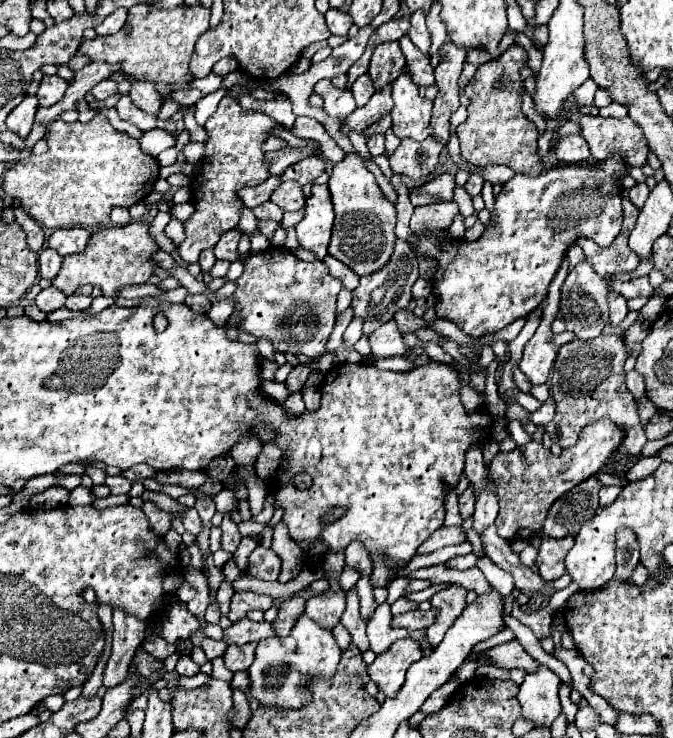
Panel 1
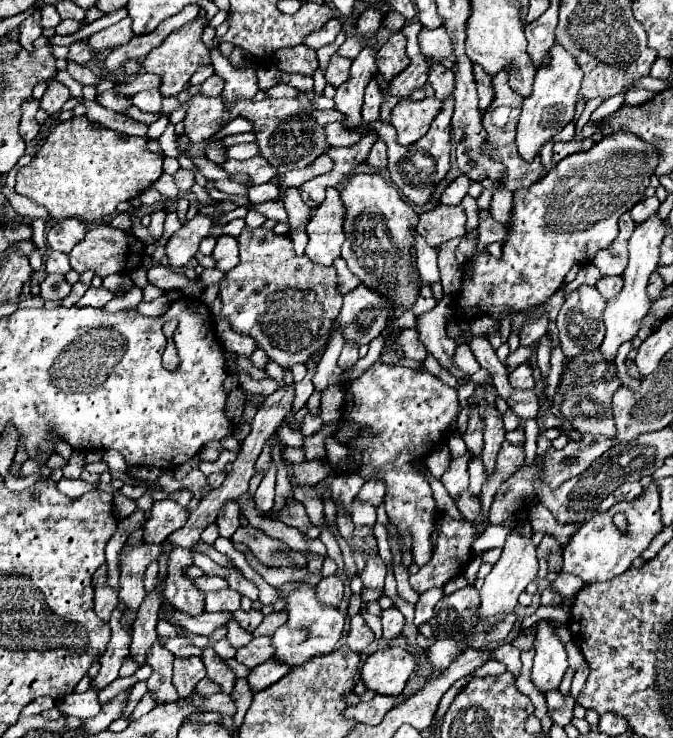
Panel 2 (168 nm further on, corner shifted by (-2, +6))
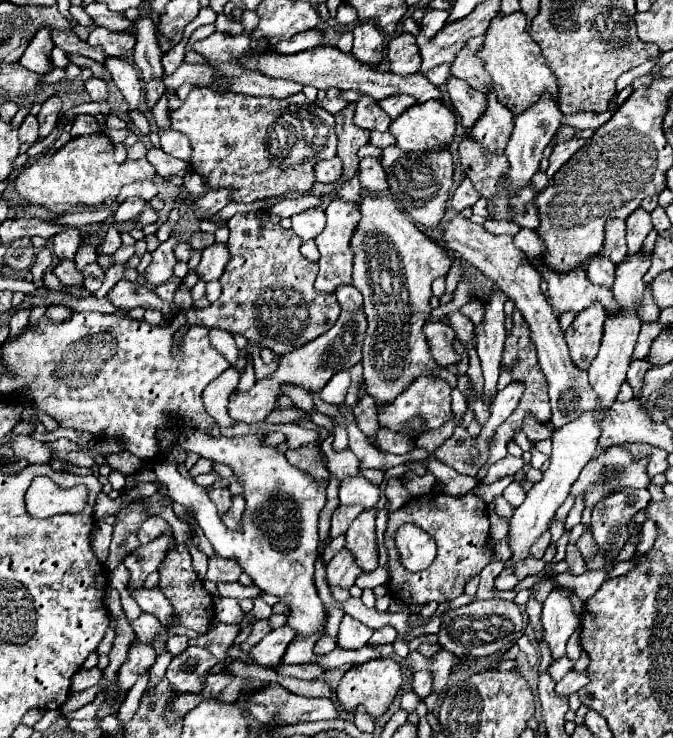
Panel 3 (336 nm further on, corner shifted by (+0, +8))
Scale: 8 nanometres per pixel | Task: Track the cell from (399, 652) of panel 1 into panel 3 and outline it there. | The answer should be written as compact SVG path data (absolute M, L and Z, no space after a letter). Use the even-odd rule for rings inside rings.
M378 658L378 660L370 660L366 664L360 664L360 666L352 666L344 678L340 680L338 688L336 688L336 700L338 700L338 706L340 710L344 712L350 712L354 714L354 708L358 706L364 706L366 712L372 716L372 718L380 718L388 706L392 704L394 696L398 694L400 686L402 686L404 678L402 678L402 670L398 666L398 662L390 660L390 658Z

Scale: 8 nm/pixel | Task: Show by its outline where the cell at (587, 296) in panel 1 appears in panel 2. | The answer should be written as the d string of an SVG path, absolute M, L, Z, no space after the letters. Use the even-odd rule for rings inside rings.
M580 286L566 296L566 300L560 308L560 314L556 318L558 338L560 338L560 346L562 346L562 352L566 354L566 358L574 358L586 350L596 350L602 344L604 308L606 308L606 300L600 296L596 286Z

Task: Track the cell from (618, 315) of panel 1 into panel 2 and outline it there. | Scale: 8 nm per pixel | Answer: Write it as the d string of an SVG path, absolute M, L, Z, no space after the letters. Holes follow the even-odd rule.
M604 276L598 284L596 284L598 292L606 298L606 300L612 300L620 294L622 290L622 276Z

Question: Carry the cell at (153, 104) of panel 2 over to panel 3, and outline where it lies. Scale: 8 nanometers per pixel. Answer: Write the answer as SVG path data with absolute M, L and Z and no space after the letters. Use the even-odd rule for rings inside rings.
M172 128L164 130L164 134L160 134L160 148L166 154L170 154L170 156L174 156L178 160L184 160L184 162L188 162L190 160L190 154L192 154L190 140L184 134L174 132Z

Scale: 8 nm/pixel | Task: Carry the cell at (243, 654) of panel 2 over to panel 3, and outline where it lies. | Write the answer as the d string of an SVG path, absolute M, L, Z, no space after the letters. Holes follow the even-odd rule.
M282 626L282 628L276 628L272 632L268 632L260 644L256 644L256 648L252 652L248 652L256 664L260 666L268 666L268 668L274 668L280 664L288 644L296 638L296 632L290 628L290 626Z

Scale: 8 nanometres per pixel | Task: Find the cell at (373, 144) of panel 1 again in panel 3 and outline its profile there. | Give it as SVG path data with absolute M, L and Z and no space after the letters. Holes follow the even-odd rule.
M362 158L360 160L360 184L368 192L382 192L388 188L386 174L376 158Z

